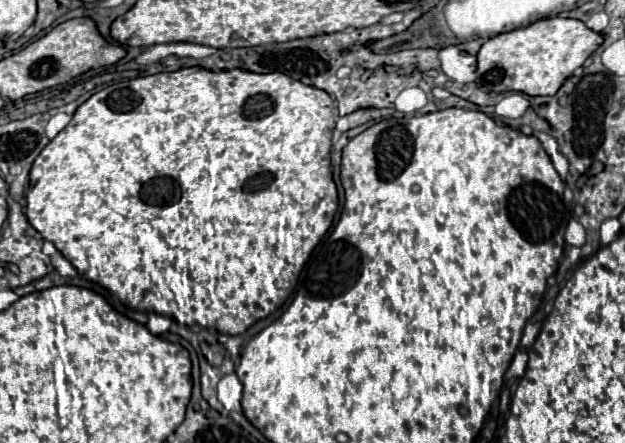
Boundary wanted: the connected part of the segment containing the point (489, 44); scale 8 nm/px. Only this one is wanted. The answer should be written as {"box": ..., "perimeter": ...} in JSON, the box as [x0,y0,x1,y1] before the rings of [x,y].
{"box":[476,17,602,95],"perimeter":[[[548,17],[528,27],[490,37],[478,51],[476,83],[490,93],[522,91],[526,95],[554,95],[574,69],[602,45],[602,35],[578,19]]]}

